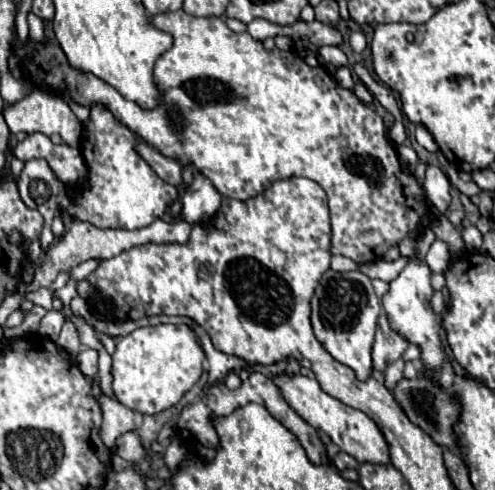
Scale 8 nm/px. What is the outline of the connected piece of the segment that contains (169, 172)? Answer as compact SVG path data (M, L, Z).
M139 143L137 151L163 181L171 185L183 185L183 177L181 177L183 167L179 165L179 161L171 161L171 157L163 157L163 153L159 153L157 149L151 149L151 145L147 143Z

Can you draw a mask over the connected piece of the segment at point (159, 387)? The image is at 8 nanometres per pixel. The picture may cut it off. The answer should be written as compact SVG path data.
M149 325L139 327L117 341L113 357L113 393L125 407L155 415L179 403L179 399L199 381L205 353L195 333L187 325Z

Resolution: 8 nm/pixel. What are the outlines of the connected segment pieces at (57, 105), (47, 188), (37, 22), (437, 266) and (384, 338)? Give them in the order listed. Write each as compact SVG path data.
M35 89L31 91L27 97L23 97L21 101L13 103L13 105L7 105L3 109L3 117L11 129L11 133L19 135L19 133L35 133L35 131L41 131L45 135L59 135L63 139L63 143L67 143L69 147L77 147L79 143L79 135L81 135L81 123L79 119L73 115L73 111L69 109L69 105L57 97L57 95L51 95L47 91L41 91L41 89Z
M31 159L25 163L21 177L17 179L17 187L23 203L31 205L31 209L37 209L45 219L45 227L41 231L41 247L45 251L55 241L55 235L51 233L51 221L57 213L57 195L63 183L55 177L47 161Z
M29 13L27 21L29 21L29 37L31 37L31 41L33 41L33 43L43 43L43 41L45 41L43 21L41 21L37 15L33 15L33 13Z
M437 239L437 241L431 245L425 263L431 267L433 273L445 273L445 271L447 271L447 265L449 265L447 253L449 253L449 247L447 247L447 243L441 241L441 239Z
M381 313L379 321L377 321L375 343L373 343L373 367L377 371L385 371L385 367L389 363L397 361L405 353L407 347L409 347L407 341L403 341L403 337L399 337L399 333L395 333L395 329L391 329L387 315Z

